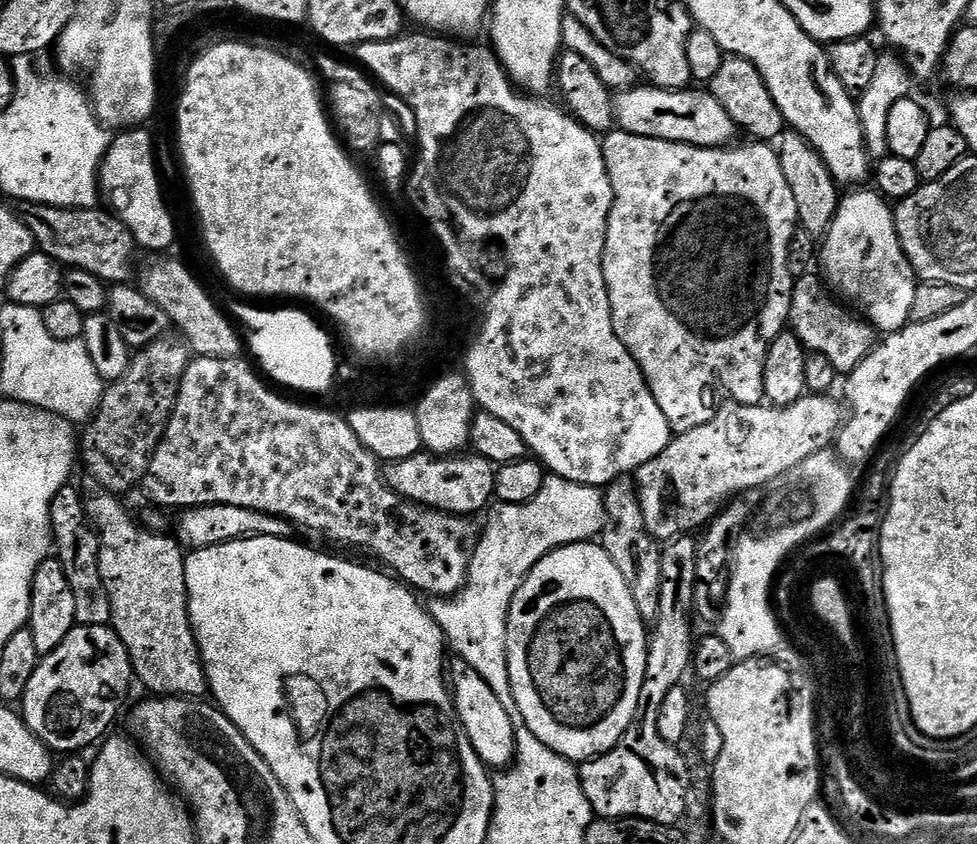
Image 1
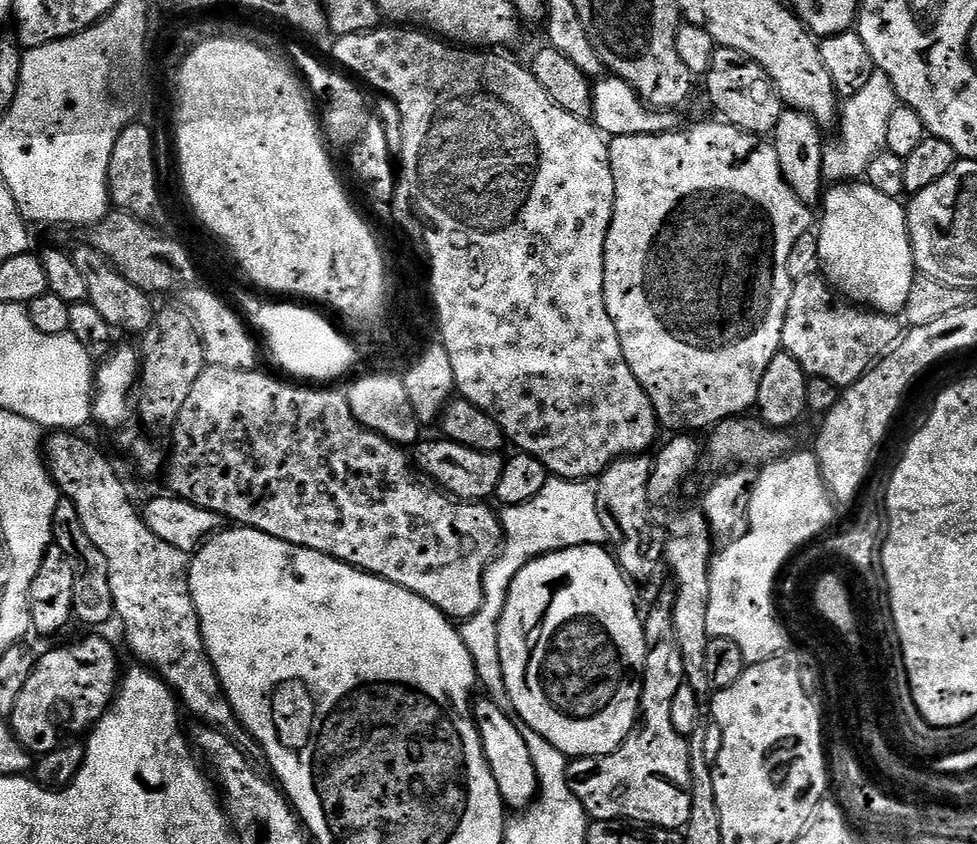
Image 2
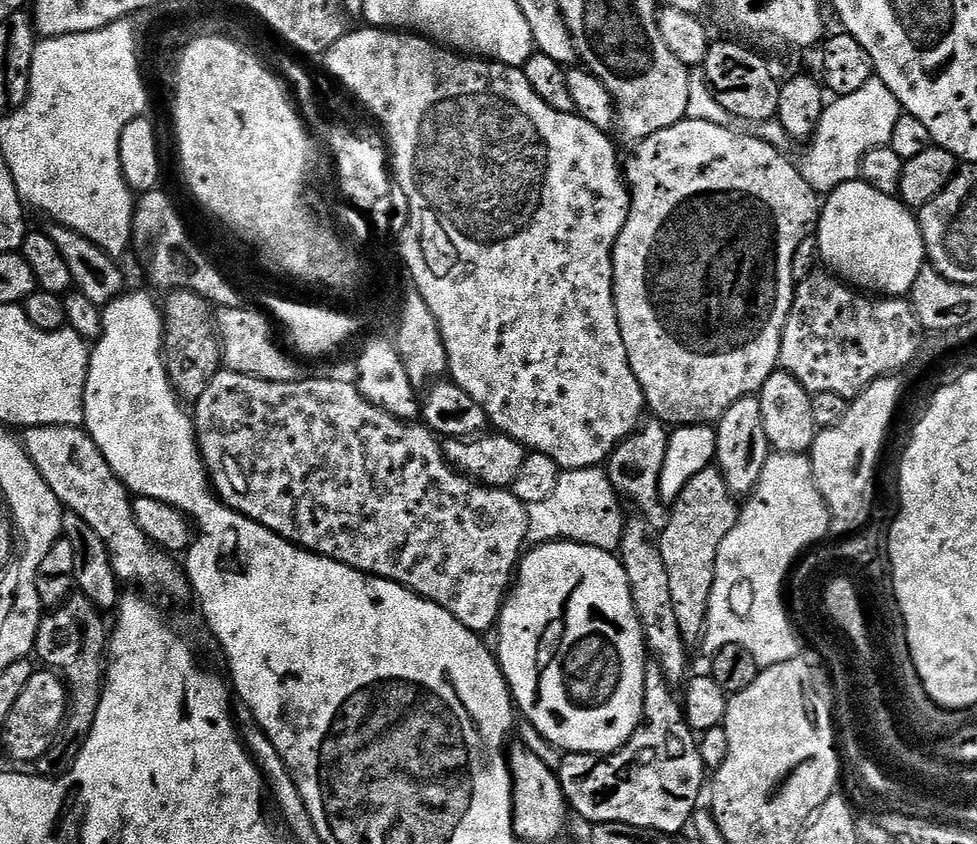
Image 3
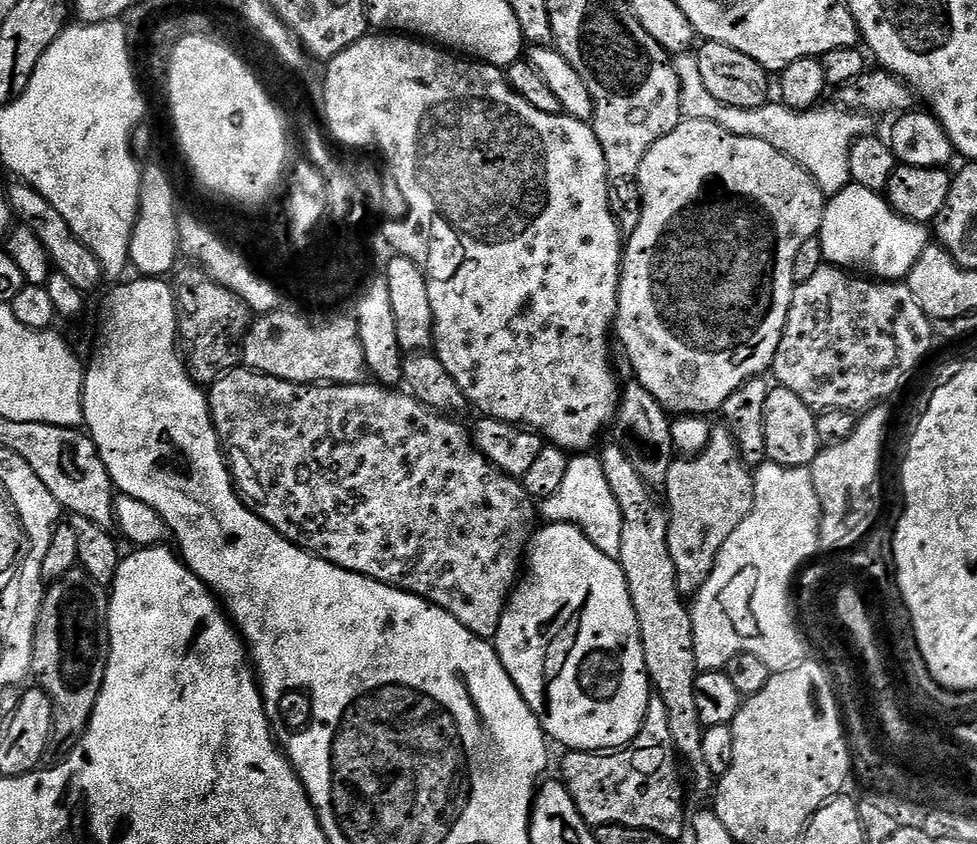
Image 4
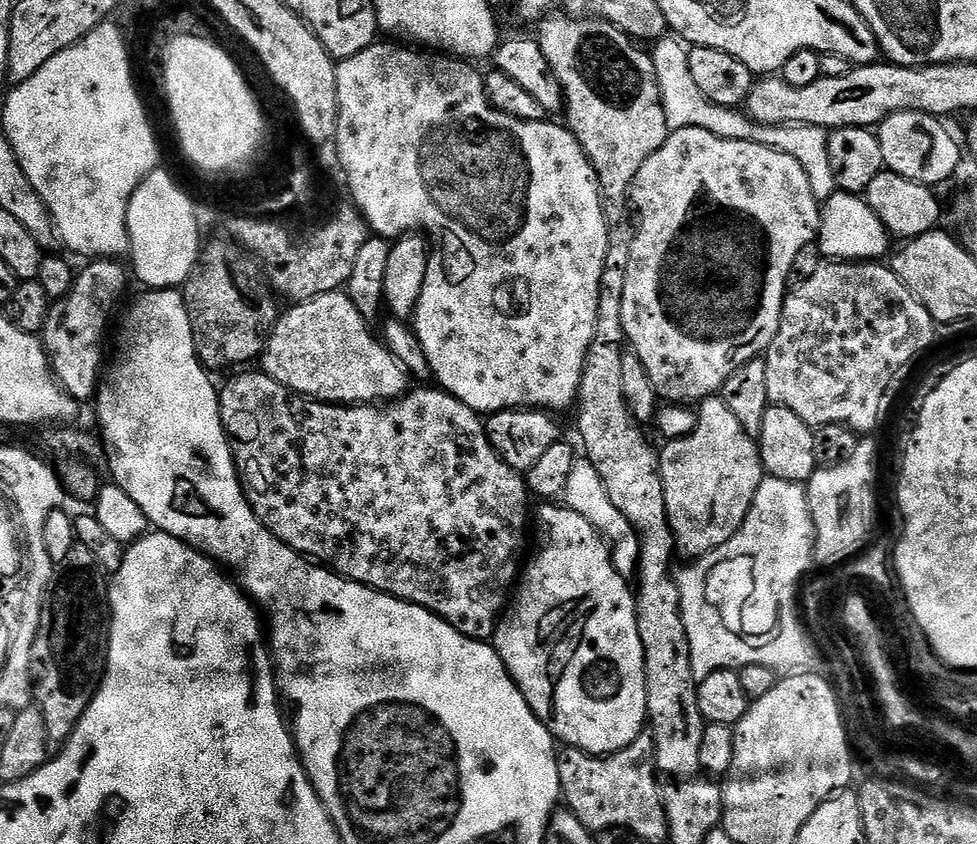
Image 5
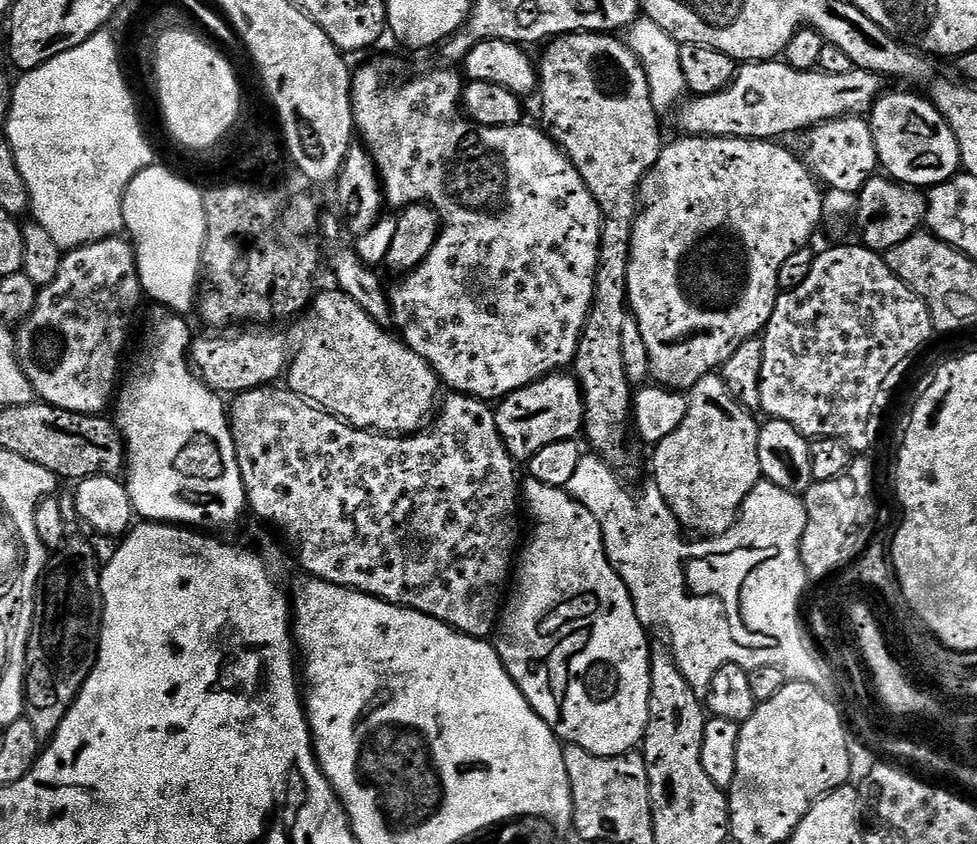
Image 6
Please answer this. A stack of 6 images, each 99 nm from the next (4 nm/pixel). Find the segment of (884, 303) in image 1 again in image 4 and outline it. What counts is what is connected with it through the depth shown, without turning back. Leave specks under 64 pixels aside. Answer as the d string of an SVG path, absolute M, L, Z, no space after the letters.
M851 183L825 203L818 239L829 265L859 270L877 280L900 282L918 262L918 254L928 247L930 232L925 225L902 218L881 193Z

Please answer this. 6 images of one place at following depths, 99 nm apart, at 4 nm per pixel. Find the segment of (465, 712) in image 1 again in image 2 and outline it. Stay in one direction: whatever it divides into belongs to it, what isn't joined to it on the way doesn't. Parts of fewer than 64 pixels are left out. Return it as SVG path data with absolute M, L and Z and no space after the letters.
M491 698L483 699L475 701L474 715L486 760L494 774L494 782L498 782L498 790L504 800L505 809L526 809L537 799L540 790L538 770L534 768L534 758L530 758L530 746L526 746L520 724L510 713L502 710L502 706L495 704Z

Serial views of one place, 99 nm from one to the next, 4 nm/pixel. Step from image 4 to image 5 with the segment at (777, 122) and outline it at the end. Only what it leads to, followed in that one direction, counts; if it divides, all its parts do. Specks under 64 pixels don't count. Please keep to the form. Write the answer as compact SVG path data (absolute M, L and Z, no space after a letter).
M665 34L651 45L650 55L654 62L654 70L658 74L660 87L660 104L666 110L666 122L673 132L687 128L710 130L710 134L718 134L723 140L738 142L754 142L762 146L770 146L782 154L790 154L806 170L810 178L810 190L814 190L814 198L818 201L830 199L838 191L834 170L830 170L828 157L829 133L818 126L809 124L759 124L743 111L718 106L698 90L694 78L690 74L688 48L683 40L672 34Z

